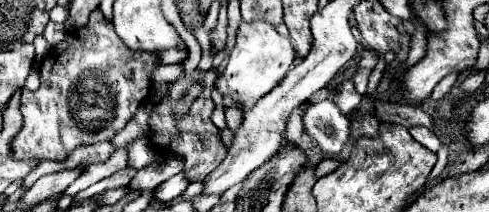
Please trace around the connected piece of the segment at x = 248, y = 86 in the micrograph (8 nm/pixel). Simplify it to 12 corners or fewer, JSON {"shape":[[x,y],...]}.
{"shape":[[242,22],[216,80],[222,96],[260,100],[296,50],[268,22]]}

